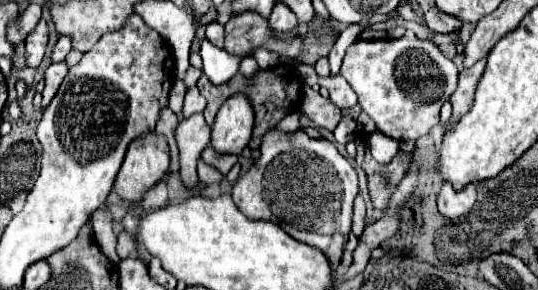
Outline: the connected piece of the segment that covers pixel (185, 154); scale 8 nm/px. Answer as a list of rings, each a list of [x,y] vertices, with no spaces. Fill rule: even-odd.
[[[194,114],[190,118],[180,120],[176,128],[176,142],[180,148],[180,174],[186,186],[194,186],[198,182],[196,162],[202,150],[210,144],[212,128],[206,124],[202,114]]]

